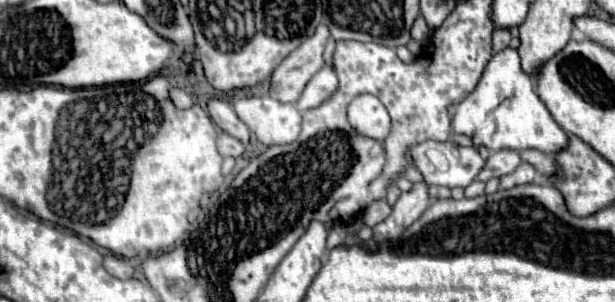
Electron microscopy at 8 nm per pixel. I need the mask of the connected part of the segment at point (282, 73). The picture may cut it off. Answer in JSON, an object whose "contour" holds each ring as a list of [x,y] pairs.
{"contour":[[[317,26],[315,34],[307,38],[279,68],[275,68],[271,76],[271,88],[269,96],[279,102],[297,102],[305,84],[311,80],[311,76],[323,66],[323,48],[329,38],[327,26]]]}

